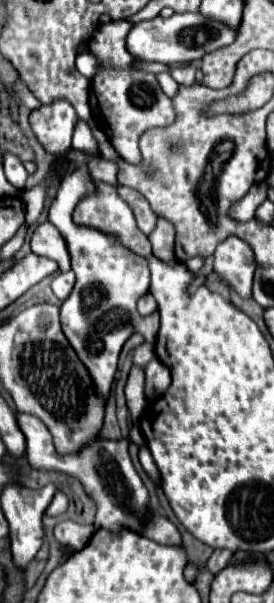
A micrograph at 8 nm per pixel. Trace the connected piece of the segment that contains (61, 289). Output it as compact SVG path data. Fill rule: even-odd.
M74 271L58 273L58 275L54 277L54 281L52 281L52 291L54 291L54 295L56 295L60 301L64 301L64 299L70 295L72 287L74 287Z

